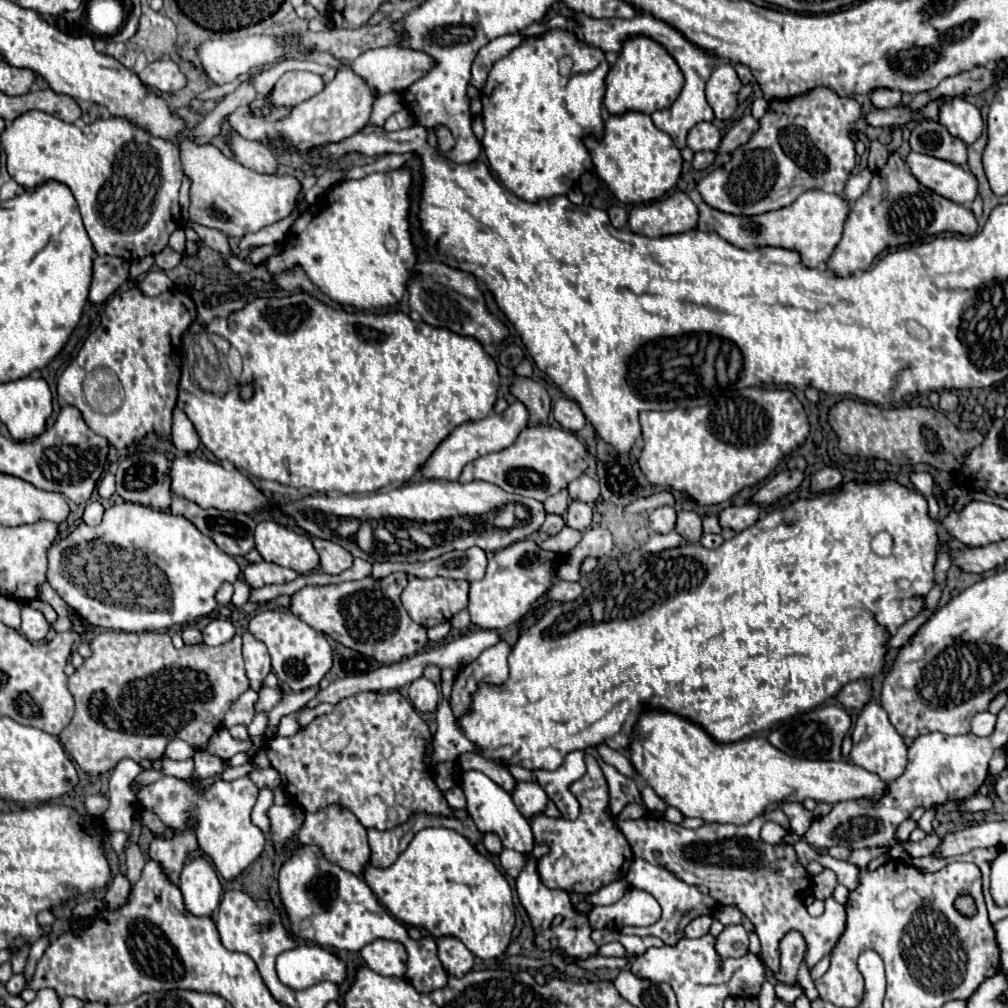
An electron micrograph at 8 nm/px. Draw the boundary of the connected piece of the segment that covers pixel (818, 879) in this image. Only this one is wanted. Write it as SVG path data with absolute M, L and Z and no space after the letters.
M824 868L824 872L820 872L818 876L812 878L812 890L814 890L814 896L816 896L818 900L830 898L830 894L832 894L832 890L834 890L834 886L830 886L830 884L834 884L834 876L830 878L830 870Z

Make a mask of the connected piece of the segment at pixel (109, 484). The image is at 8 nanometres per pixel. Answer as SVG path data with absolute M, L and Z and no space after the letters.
M106 472L106 474L104 474L104 478L102 478L102 480L100 480L100 484L98 484L98 494L100 494L102 498L110 498L110 496L115 493L115 489L116 484L114 474Z

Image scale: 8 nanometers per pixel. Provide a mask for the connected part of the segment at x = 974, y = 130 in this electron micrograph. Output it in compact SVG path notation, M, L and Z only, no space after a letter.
M952 98L940 106L938 122L948 128L948 132L960 138L964 144L972 144L980 138L984 130L984 122L980 110L966 102L964 98Z

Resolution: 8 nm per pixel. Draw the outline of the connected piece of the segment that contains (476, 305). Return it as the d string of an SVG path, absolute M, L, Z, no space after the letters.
M418 262L414 266L414 276L408 280L408 296L410 308L414 308L430 326L440 326L462 336L472 336L482 344L500 342L508 336L508 328L486 310L478 282L468 272L450 268L440 262Z

